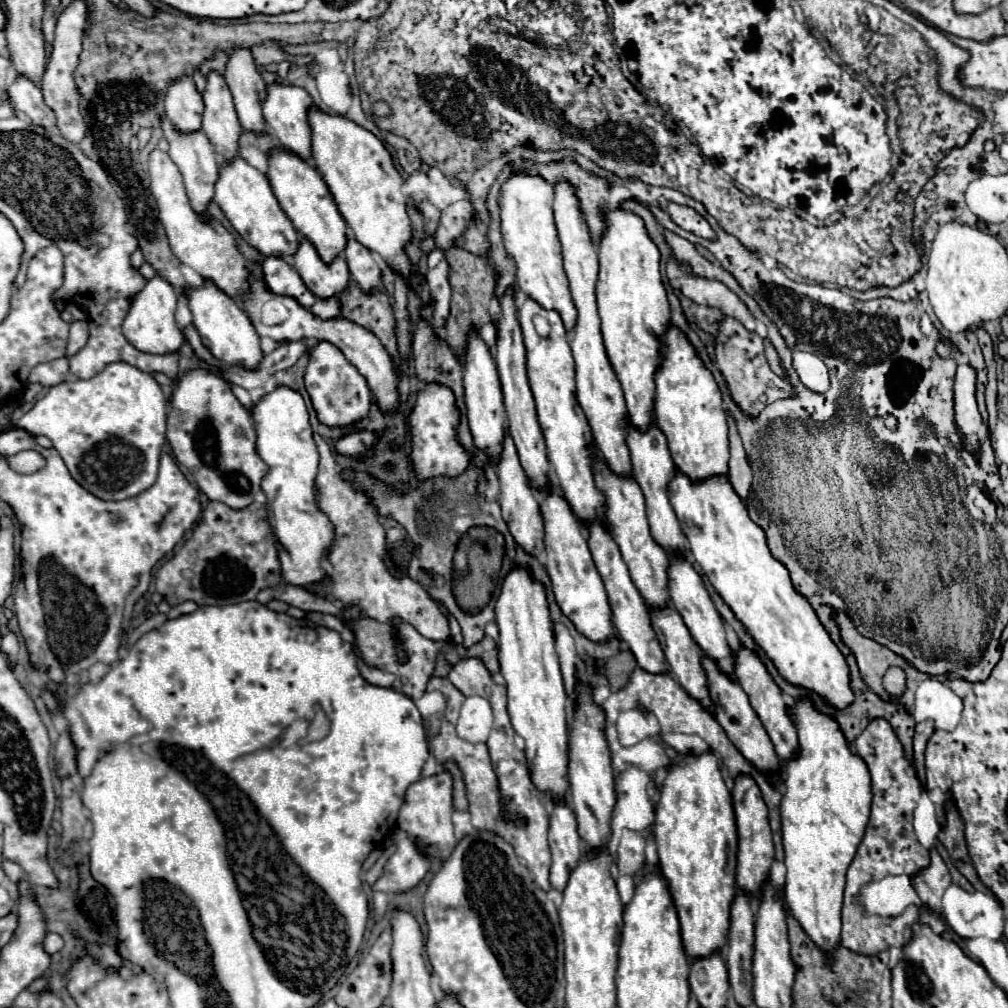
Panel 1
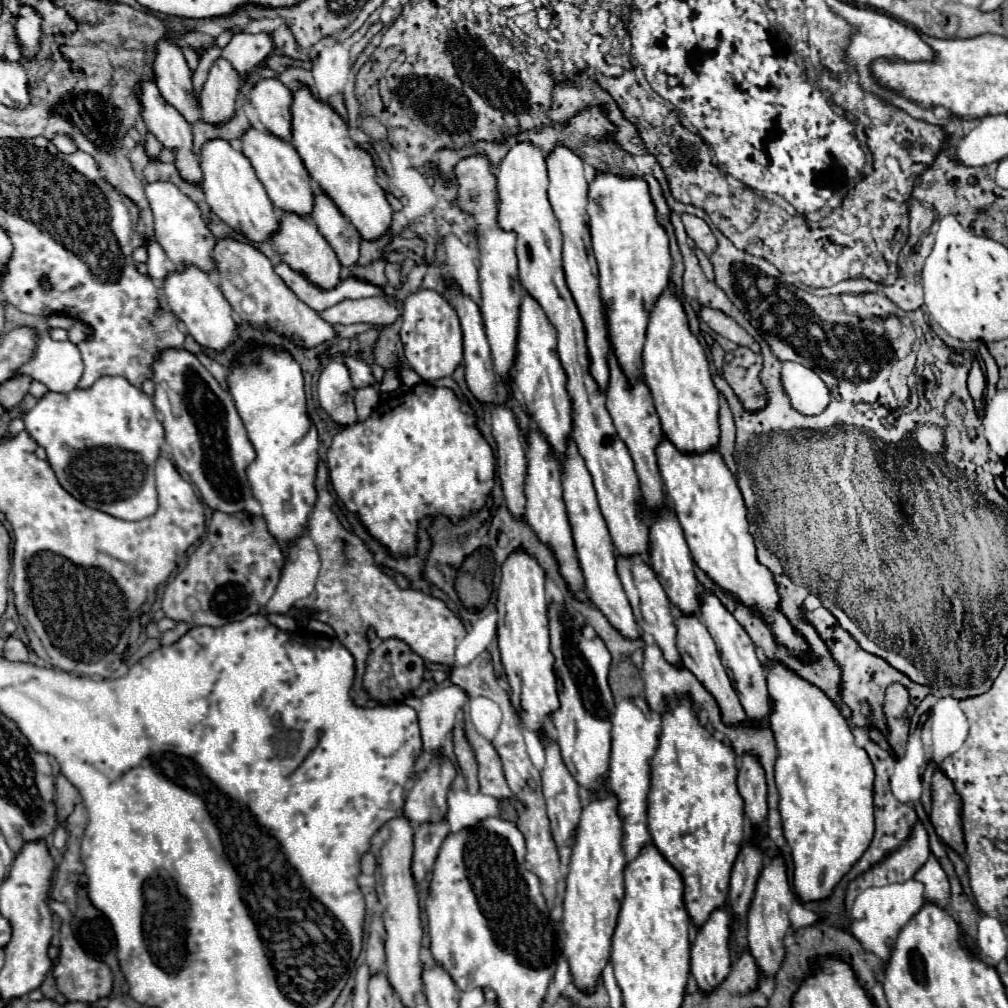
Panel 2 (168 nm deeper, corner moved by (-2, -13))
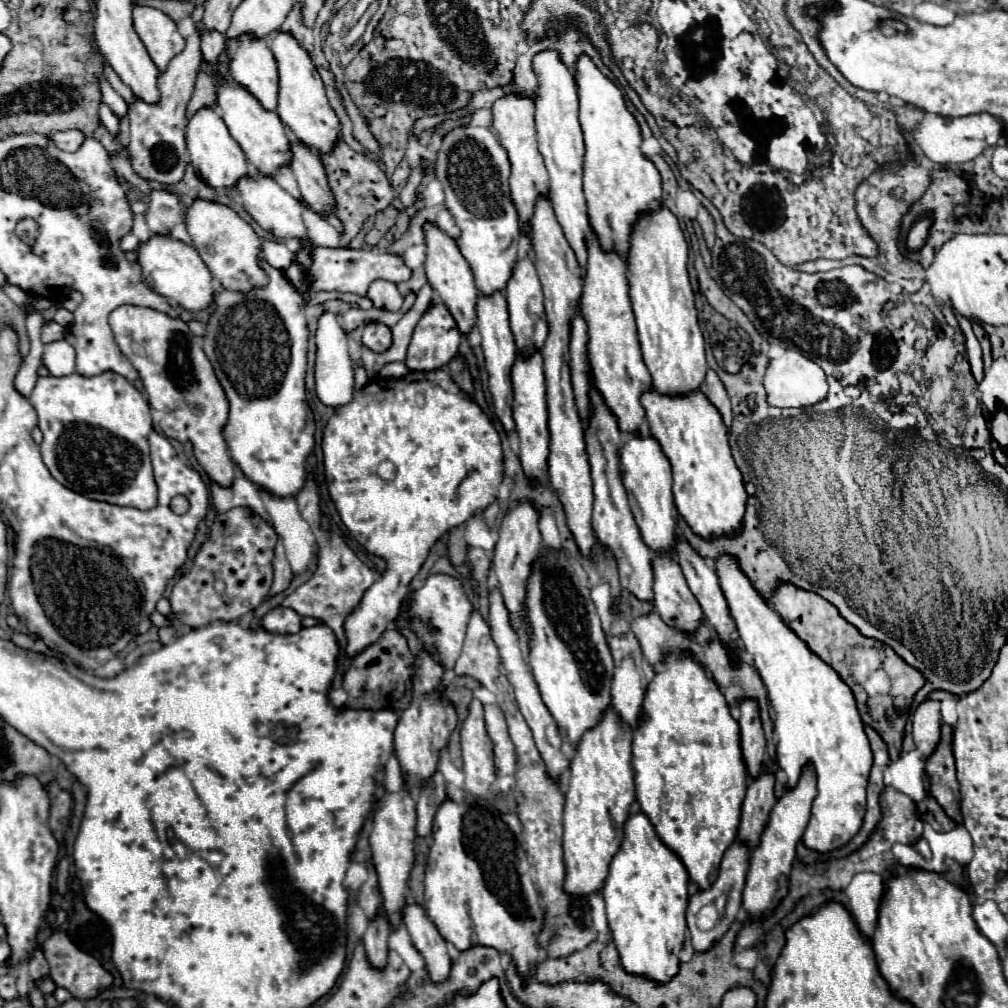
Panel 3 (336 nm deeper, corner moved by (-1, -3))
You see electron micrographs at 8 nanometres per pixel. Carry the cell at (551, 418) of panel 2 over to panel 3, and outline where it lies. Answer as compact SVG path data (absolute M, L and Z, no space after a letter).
M529 254L515 262L513 274L511 274L511 278L509 278L507 286L505 286L505 296L507 296L507 304L509 304L511 330L515 334L515 342L517 342L519 352L541 350L543 348L543 342L547 338L547 316L545 316L545 310L543 310L541 282L539 282L535 264L529 258Z

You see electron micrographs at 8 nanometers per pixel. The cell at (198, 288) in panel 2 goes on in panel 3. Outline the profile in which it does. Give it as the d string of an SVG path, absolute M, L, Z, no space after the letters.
M155 234L147 242L139 244L137 262L143 270L143 280L157 294L173 298L177 304L181 304L189 312L205 310L207 306L211 306L211 300L215 294L211 272L195 248L171 238L169 234Z

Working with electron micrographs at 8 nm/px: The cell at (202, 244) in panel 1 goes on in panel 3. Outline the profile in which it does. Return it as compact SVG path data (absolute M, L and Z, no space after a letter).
M153 190L147 216L147 226L153 234L169 234L177 222L183 222L185 208L169 190Z

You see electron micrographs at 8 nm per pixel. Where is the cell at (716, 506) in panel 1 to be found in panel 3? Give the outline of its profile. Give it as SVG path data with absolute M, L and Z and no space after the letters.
M651 388L643 392L641 404L647 412L651 434L659 440L671 462L673 496L679 514L701 538L737 534L741 530L747 494L741 472L733 462L727 434L729 430L723 424L719 410L715 410L701 388L675 396L659 394Z

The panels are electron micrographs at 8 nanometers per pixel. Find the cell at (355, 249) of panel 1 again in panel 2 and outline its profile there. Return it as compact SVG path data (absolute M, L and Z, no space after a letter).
M316 192L312 220L318 226L320 234L334 248L342 266L354 266L360 258L360 234L352 228L350 220L336 208L336 204L324 194Z

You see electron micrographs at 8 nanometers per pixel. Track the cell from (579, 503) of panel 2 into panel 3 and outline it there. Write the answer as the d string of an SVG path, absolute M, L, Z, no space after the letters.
M539 196L535 200L533 218L531 218L531 248L533 248L533 262L537 266L537 274L545 292L545 314L549 324L549 334L543 344L543 360L545 360L545 384L547 384L547 412L549 412L549 458L547 458L547 474L549 484L557 490L565 514L569 530L579 544L579 550L587 556L591 546L595 544L595 534L591 528L591 472L587 466L587 452L583 442L583 422L579 418L573 386L571 386L571 368L569 368L569 338L571 338L571 318L579 312L581 300L581 284L583 274L581 266L571 250L557 218L553 212L553 204L549 196Z

